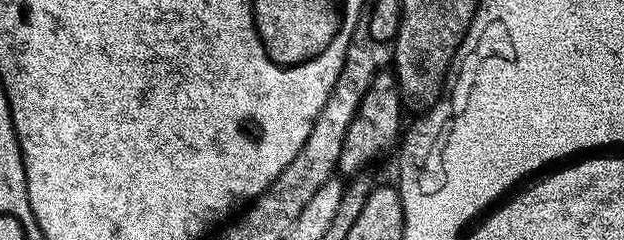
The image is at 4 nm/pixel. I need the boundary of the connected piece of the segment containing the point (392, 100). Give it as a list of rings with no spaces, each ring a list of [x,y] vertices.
[[[377,72],[376,78],[370,83],[369,90],[362,97],[362,103],[358,103],[358,111],[354,119],[350,119],[350,128],[346,131],[346,139],[342,141],[342,155],[338,155],[336,164],[339,176],[351,179],[363,174],[367,165],[372,165],[383,153],[388,153],[397,148],[402,137],[402,125],[400,120],[406,117],[404,101],[400,97],[400,88],[395,72]]]

